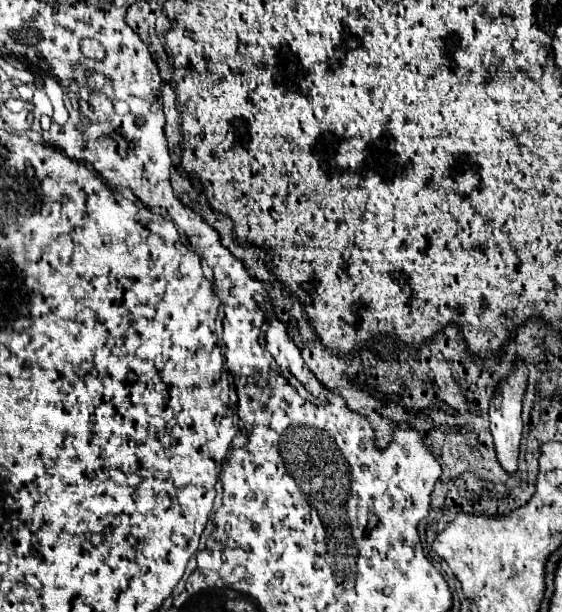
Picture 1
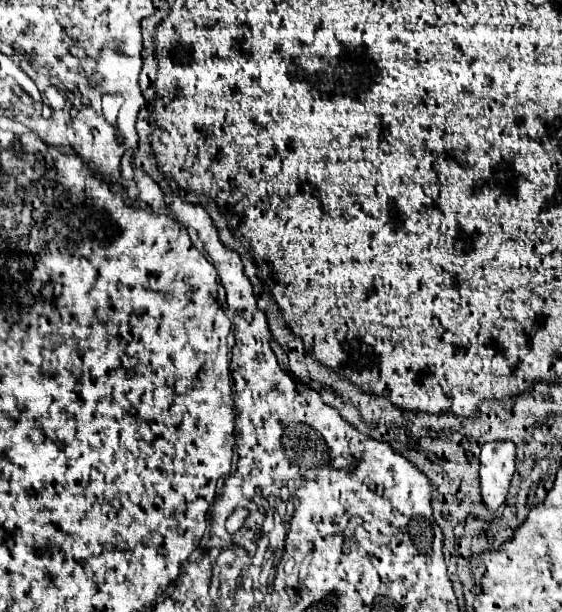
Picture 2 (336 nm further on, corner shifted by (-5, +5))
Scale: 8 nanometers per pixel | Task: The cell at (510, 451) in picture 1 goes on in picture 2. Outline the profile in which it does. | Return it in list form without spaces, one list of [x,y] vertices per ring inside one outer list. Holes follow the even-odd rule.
[[[513,442],[483,444],[479,464],[481,500],[487,510],[495,512],[505,502],[509,482],[515,472],[515,444]]]

